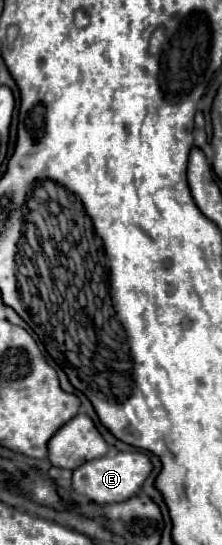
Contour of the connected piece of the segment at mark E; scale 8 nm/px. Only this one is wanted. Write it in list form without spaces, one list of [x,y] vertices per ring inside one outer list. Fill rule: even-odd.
[[[117,452],[113,456],[103,456],[89,460],[73,470],[73,492],[87,496],[97,504],[111,504],[119,500],[127,500],[137,494],[145,478],[151,474],[151,462],[143,452]]]

